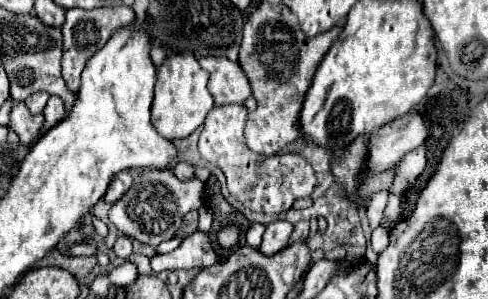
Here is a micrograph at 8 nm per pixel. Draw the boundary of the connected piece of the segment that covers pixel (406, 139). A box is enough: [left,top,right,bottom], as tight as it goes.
[369,111,429,171]

